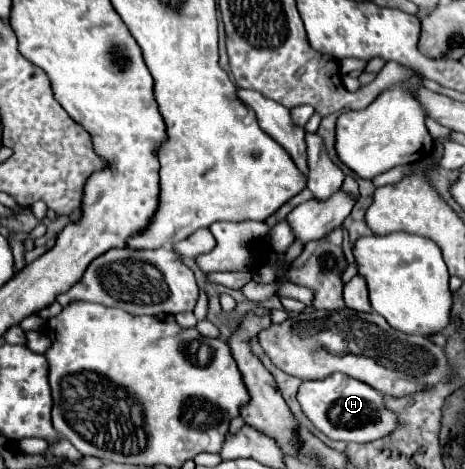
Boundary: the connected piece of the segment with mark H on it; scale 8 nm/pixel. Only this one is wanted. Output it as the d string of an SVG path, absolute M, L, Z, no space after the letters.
M333 373L325 379L303 381L297 391L297 401L305 417L333 441L369 443L397 427L397 415L383 405L383 397L375 389L341 373Z

